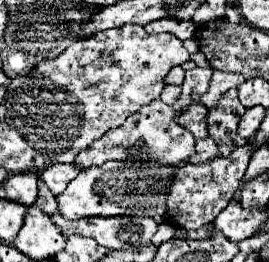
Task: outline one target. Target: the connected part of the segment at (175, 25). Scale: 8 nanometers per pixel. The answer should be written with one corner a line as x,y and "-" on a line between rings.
162,18
158,22
148,22
144,26
150,34
174,34
176,38
180,40
186,40
186,38
194,38
196,34
196,24
194,22
180,22
180,20
174,20
174,18

